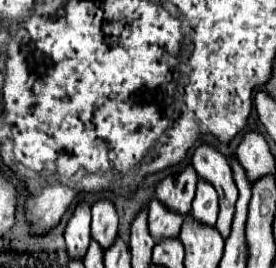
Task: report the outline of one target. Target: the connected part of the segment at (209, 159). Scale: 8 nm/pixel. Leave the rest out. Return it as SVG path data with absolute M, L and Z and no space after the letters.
M203 142L193 152L193 168L197 170L199 178L209 180L219 194L219 218L215 228L223 234L223 238L229 236L235 202L237 202L237 186L233 182L233 172L229 166L229 160L209 142Z

